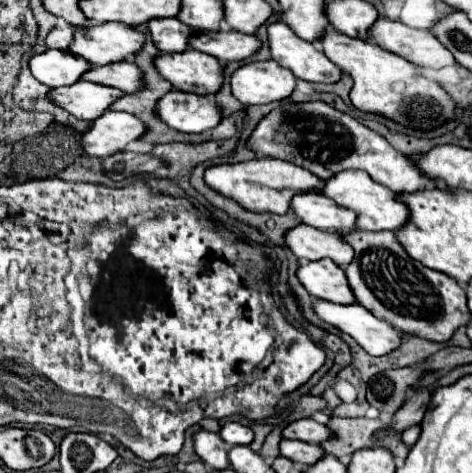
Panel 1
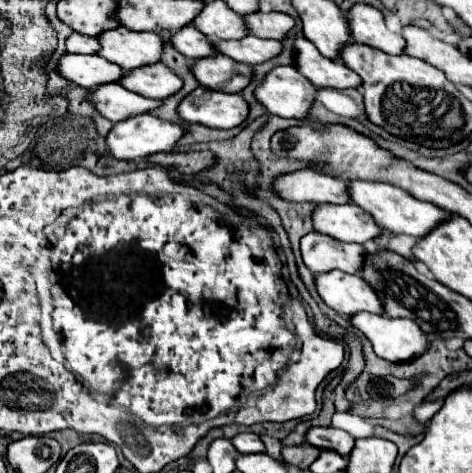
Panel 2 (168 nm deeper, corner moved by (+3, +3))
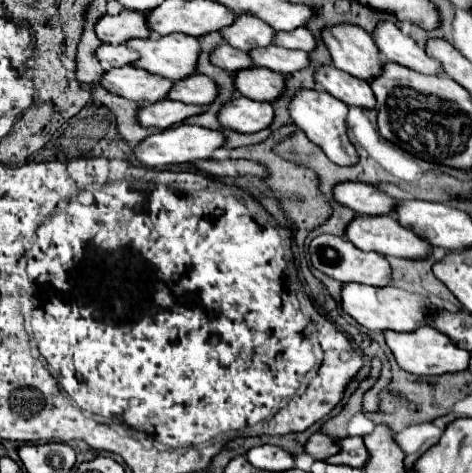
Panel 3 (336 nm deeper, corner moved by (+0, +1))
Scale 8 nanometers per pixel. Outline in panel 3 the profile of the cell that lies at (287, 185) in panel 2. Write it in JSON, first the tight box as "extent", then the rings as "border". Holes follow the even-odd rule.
{"extent":[332,181,396,215],"border":[[[358,181],[336,183],[332,189],[332,197],[340,205],[346,205],[362,215],[388,215],[392,213],[396,201],[386,193],[378,191],[374,185],[358,183]]]}

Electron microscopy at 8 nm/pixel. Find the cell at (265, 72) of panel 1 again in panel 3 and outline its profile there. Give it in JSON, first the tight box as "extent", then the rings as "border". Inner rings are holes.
{"extent":[288,87,358,165],"border":[[[302,87],[290,99],[288,113],[290,113],[294,125],[300,127],[308,135],[308,139],[312,143],[322,147],[330,161],[334,161],[338,165],[354,165],[358,161],[358,153],[356,153],[354,145],[350,143],[348,135],[346,135],[346,113],[348,113],[348,107],[342,105],[342,101],[338,101],[336,97],[330,97],[330,93],[326,93],[326,91],[316,91],[316,89]]]}

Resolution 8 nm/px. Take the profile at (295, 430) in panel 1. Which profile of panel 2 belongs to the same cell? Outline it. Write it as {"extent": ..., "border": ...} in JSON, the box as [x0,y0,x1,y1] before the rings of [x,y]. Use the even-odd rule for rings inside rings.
{"extent":[307,427,355,455],"border":[[[311,427],[307,433],[307,443],[319,447],[319,449],[327,449],[327,451],[335,451],[339,455],[349,455],[353,449],[355,439],[335,427]]]}

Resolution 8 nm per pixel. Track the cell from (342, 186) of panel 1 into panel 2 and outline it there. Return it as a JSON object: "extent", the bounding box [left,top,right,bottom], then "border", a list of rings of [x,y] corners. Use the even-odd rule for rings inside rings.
{"extent":[349,181,449,239],"border":[[[351,181],[349,183],[351,191],[351,201],[365,209],[367,213],[373,215],[379,225],[389,231],[389,233],[405,233],[413,235],[417,239],[423,239],[427,233],[431,233],[437,225],[441,225],[445,219],[449,219],[449,213],[439,209],[437,205],[429,201],[415,199],[411,193],[403,191],[401,187],[389,185],[389,183],[379,183],[379,181]]]}

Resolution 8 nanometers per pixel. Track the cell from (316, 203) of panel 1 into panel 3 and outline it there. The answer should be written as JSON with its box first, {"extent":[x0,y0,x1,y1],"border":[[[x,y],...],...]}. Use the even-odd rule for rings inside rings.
{"extent":[344,215,432,259],"border":[[[356,215],[346,225],[344,237],[362,251],[376,251],[382,255],[424,259],[432,253],[432,247],[426,241],[398,225],[392,215]]]}

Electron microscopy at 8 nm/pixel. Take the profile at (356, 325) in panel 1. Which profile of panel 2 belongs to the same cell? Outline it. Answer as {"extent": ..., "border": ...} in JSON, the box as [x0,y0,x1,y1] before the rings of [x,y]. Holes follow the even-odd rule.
{"extent":[351,313,431,363],"border":[[[359,313],[351,317],[355,329],[359,329],[371,343],[379,357],[403,363],[423,355],[431,341],[411,319],[393,319],[371,313]]]}

